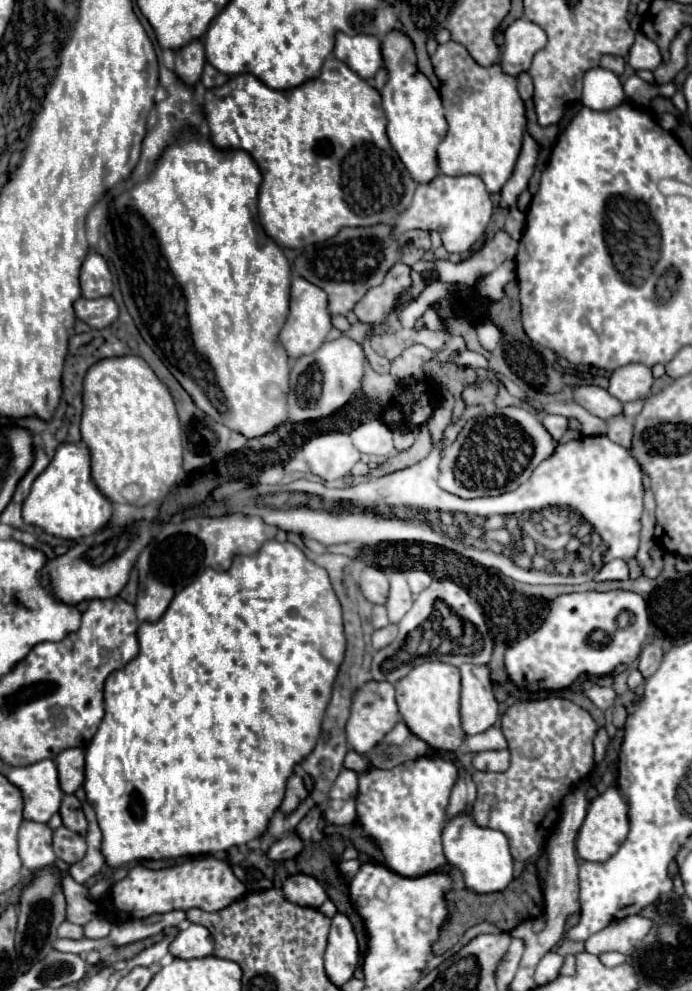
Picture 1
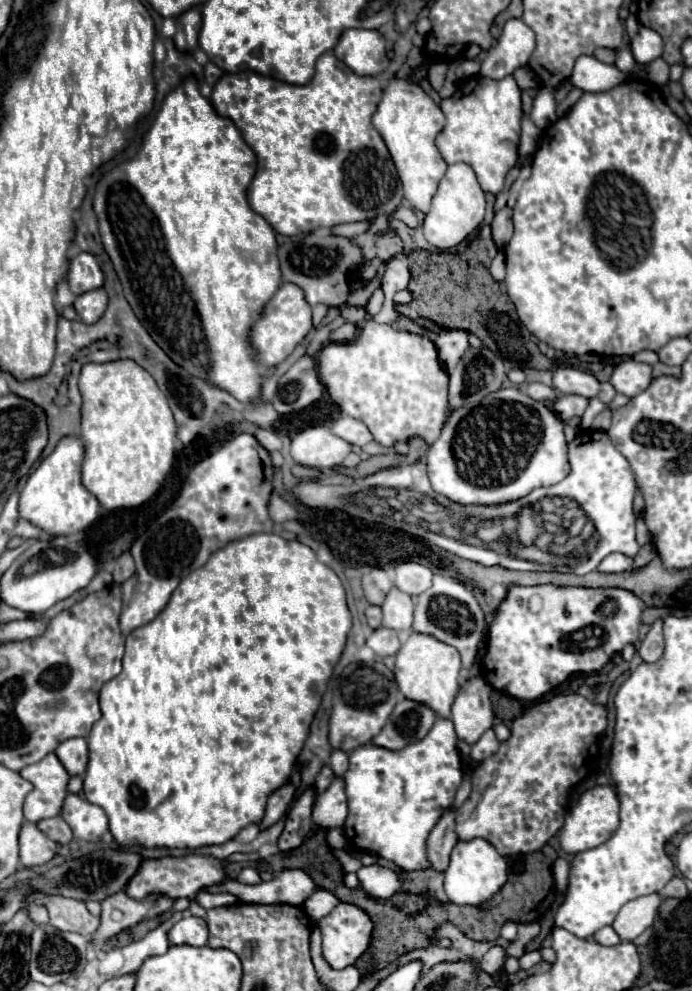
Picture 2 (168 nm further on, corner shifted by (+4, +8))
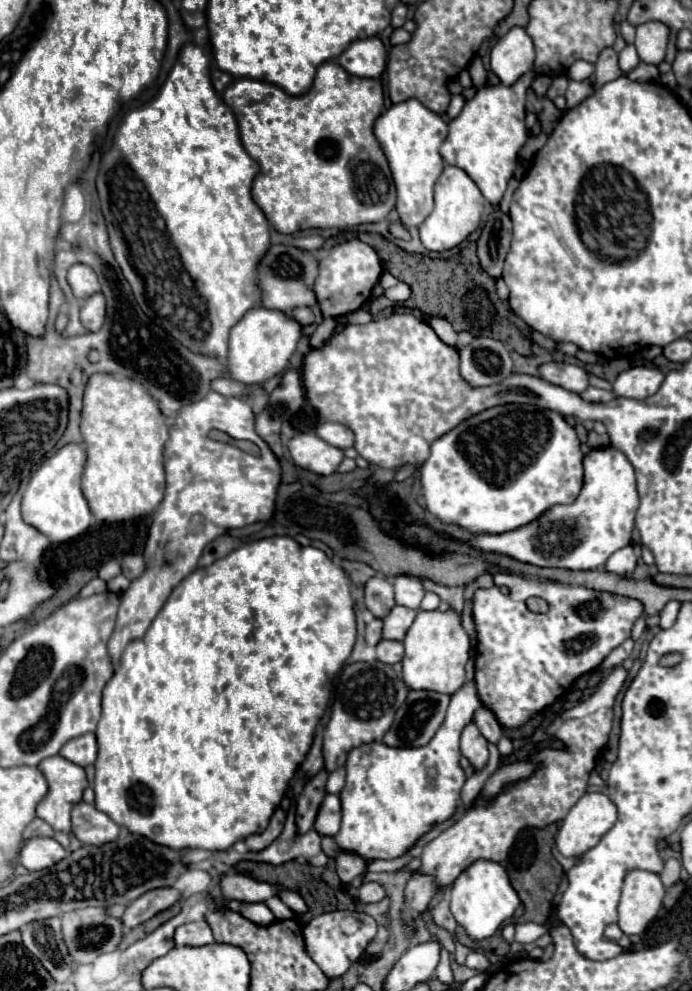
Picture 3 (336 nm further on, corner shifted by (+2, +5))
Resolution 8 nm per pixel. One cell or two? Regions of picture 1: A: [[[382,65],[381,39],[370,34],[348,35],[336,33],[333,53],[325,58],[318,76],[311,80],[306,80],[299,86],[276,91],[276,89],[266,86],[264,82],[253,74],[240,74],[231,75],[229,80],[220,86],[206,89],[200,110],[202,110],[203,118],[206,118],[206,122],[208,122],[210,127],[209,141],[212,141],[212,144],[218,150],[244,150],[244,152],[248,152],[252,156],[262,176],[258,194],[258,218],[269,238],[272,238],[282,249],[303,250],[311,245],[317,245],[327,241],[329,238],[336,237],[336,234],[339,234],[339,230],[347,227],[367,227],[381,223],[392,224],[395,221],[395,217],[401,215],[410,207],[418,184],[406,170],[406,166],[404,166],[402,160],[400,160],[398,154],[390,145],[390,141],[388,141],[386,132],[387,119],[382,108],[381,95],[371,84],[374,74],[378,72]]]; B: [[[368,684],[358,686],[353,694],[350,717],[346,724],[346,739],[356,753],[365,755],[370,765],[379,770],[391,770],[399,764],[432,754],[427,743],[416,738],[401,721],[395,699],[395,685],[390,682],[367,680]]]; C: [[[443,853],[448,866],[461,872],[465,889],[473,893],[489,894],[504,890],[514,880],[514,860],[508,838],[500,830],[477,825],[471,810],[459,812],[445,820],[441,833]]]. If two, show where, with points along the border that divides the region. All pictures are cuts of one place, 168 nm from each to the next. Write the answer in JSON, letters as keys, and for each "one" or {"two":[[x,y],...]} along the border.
{"A":{"two":[[332,54],[345,62],[361,77],[371,81]]},"B":{"two":[[400,721],[382,738],[364,754]]},"C":"one"}

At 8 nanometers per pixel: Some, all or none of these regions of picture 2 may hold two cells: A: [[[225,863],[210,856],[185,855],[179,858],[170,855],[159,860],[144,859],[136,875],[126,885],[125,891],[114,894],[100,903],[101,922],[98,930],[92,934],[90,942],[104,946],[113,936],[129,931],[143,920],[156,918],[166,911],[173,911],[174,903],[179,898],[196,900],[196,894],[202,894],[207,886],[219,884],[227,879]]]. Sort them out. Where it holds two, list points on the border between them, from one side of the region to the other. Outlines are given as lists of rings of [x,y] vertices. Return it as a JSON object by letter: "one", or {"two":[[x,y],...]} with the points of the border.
{"A":{"two":[[124,892],[135,898],[142,898],[152,892],[160,892],[176,899]]}}

